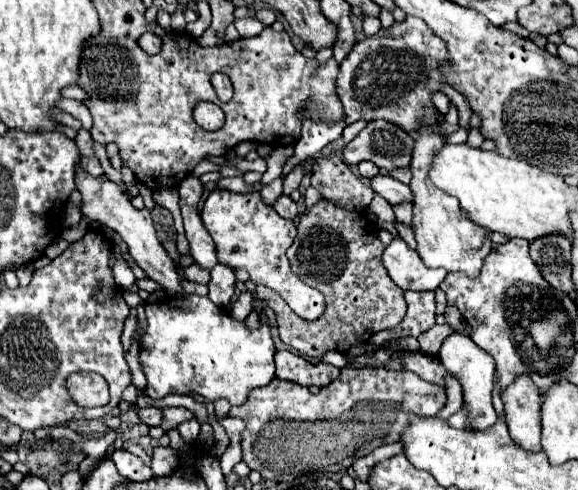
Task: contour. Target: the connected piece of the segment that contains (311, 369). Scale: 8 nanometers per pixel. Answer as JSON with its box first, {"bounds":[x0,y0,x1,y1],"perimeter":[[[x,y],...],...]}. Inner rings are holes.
{"bounds":[275,350,339,388],"perimeter":[[[289,350],[275,352],[275,368],[277,368],[275,374],[281,380],[291,380],[301,386],[323,388],[333,382],[335,378],[339,378],[339,368],[322,361],[313,364],[307,358],[293,354]]]}

